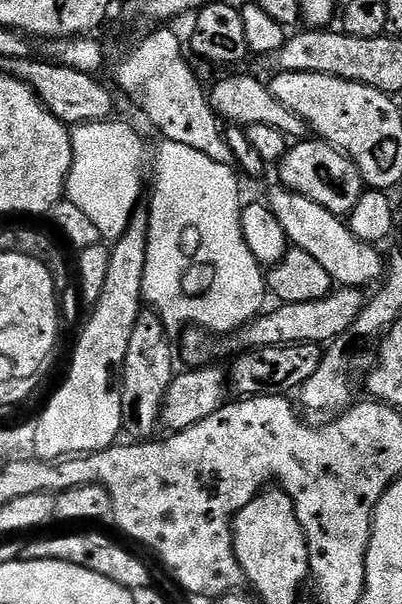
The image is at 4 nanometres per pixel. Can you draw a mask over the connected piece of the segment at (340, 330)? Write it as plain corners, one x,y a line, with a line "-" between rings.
339,288
330,294
326,294
321,300
309,300
308,302
285,302
276,305
276,310
272,314
264,313
262,316
250,321
242,330
238,331
235,336
216,336
208,331
200,330
198,328
186,329
182,336
183,339
178,339
177,350
183,358
187,361
186,365
191,368
198,368
214,363
215,358
219,358
222,354
227,354
230,350
235,350
239,346
239,342
235,338
240,338
247,348
260,348
266,346
293,346
299,343
317,342
320,344
330,344
335,339
341,337
347,329
354,324
357,316
363,310
365,305
365,294
359,288

